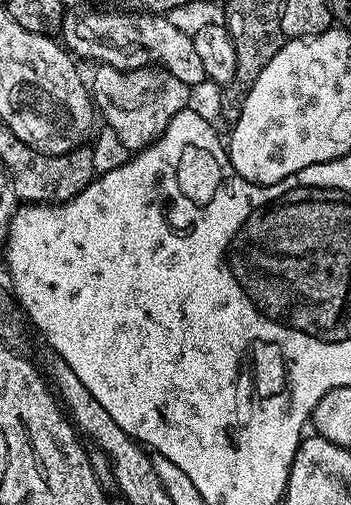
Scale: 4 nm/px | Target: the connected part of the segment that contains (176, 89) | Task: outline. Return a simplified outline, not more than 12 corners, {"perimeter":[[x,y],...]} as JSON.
{"perimeter":[[102,64],[90,91],[135,154],[189,107],[189,85],[159,66]]}

